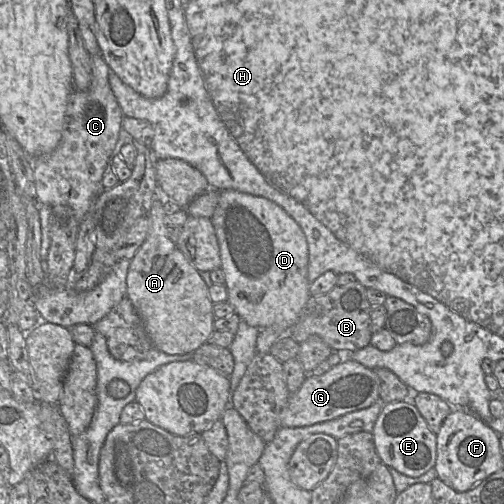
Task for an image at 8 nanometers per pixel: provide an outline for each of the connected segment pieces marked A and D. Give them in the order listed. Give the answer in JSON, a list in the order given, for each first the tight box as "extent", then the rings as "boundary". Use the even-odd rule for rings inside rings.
[{"extent":[126,197,216,355],"boundary":[[[154,197],[148,214],[146,240],[130,260],[126,277],[126,297],[139,314],[153,348],[169,355],[192,353],[207,343],[216,319],[209,287],[167,236],[165,211]]]},{"extent":[211,190,310,333],"boundary":[[[220,190],[217,207],[211,217],[220,248],[221,269],[225,275],[227,302],[242,321],[257,328],[281,328],[289,333],[310,298],[308,245],[299,224],[279,205],[248,193]]]}]

